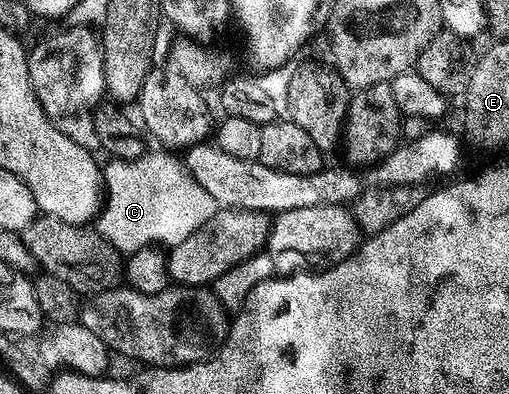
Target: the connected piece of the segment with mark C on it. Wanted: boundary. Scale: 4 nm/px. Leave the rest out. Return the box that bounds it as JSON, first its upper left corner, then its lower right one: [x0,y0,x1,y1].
[95,149,219,255]

